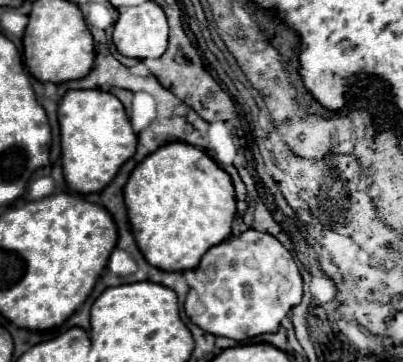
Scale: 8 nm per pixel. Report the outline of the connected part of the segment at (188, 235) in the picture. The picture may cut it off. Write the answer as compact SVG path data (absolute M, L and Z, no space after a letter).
M168 143L150 153L124 187L132 235L150 265L162 271L196 269L202 255L232 233L236 195L230 175L202 149Z

